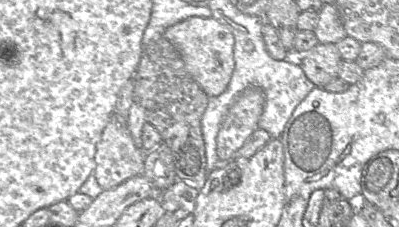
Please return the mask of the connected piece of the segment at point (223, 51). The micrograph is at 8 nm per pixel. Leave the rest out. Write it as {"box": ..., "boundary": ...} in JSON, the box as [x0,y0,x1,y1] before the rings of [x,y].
{"box":[163,17,235,97],"boundary":[[[190,17],[168,27],[163,36],[177,49],[187,72],[209,97],[218,96],[226,90],[235,66],[235,39],[226,25],[213,17]]]}

